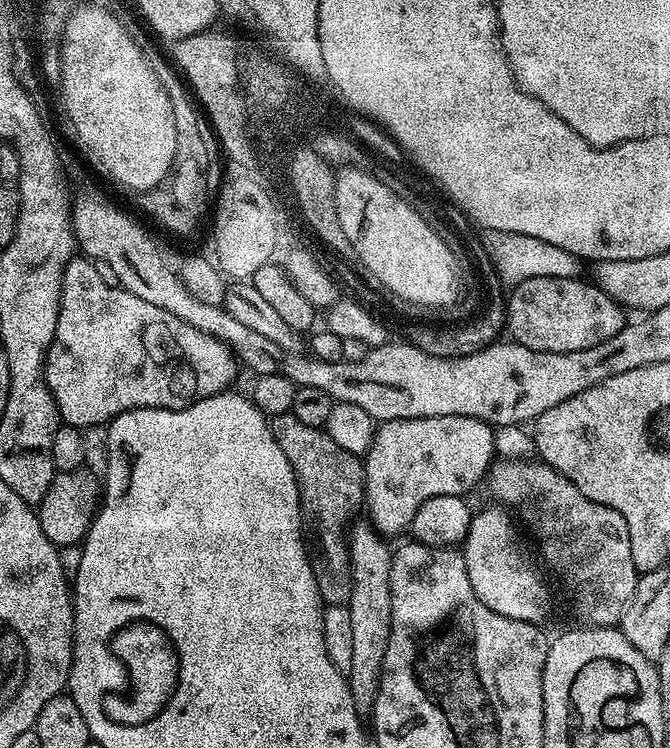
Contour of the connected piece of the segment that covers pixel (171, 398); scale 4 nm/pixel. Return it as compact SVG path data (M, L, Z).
M74 258L64 267L64 277L60 283L58 326L54 330L52 345L48 347L48 355L44 357L44 380L48 383L48 389L52 392L54 402L60 411L61 421L65 425L81 430L89 430L88 428L94 427L95 424L107 425L108 421L118 414L129 412L135 408L170 408L173 410L189 408L194 402L198 402L202 398L210 398L211 396L217 396L220 392L229 391L233 387L232 379L236 376L236 366L238 367L238 360L227 344L208 333L203 333L202 330L195 329L194 326L188 325L182 319L175 317L174 314L162 310L161 307L144 302L116 284L102 282L102 277L98 275L98 270L92 260Z

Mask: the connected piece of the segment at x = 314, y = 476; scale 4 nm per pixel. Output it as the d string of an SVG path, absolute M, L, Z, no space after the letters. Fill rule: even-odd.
M291 412L271 417L270 427L278 446L282 446L282 454L286 454L286 462L290 462L296 480L300 483L303 511L320 531L320 552L324 555L324 565L316 568L316 581L321 601L325 605L347 605L352 593L352 578L348 573L350 565L342 533L349 523L348 516L359 508L361 511L366 502L361 457L350 454L350 450L342 450L342 446L338 446L338 442L334 442L334 438L330 438L324 428L305 426L303 422L298 422Z

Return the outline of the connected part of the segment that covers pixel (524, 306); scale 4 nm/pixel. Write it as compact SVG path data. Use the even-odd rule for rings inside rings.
M530 278L511 289L512 297L506 300L506 328L511 339L530 350L564 352L587 350L600 342L613 338L626 325L625 309L595 282L587 284L584 278Z

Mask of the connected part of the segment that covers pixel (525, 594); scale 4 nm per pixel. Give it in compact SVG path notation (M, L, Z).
M492 507L496 508L484 508L473 515L468 537L462 545L470 586L474 586L474 594L478 594L478 598L490 610L506 618L543 625L544 611L548 608L548 588L539 570L512 541L508 533L509 513L503 507Z

